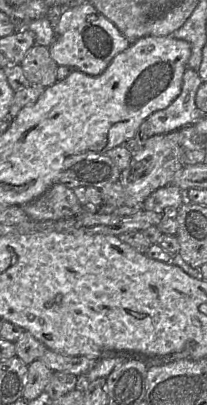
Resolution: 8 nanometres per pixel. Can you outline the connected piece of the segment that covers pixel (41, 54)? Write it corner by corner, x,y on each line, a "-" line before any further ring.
33,45
20,64
24,75
33,85
49,87
57,82
58,64
53,60
47,47

